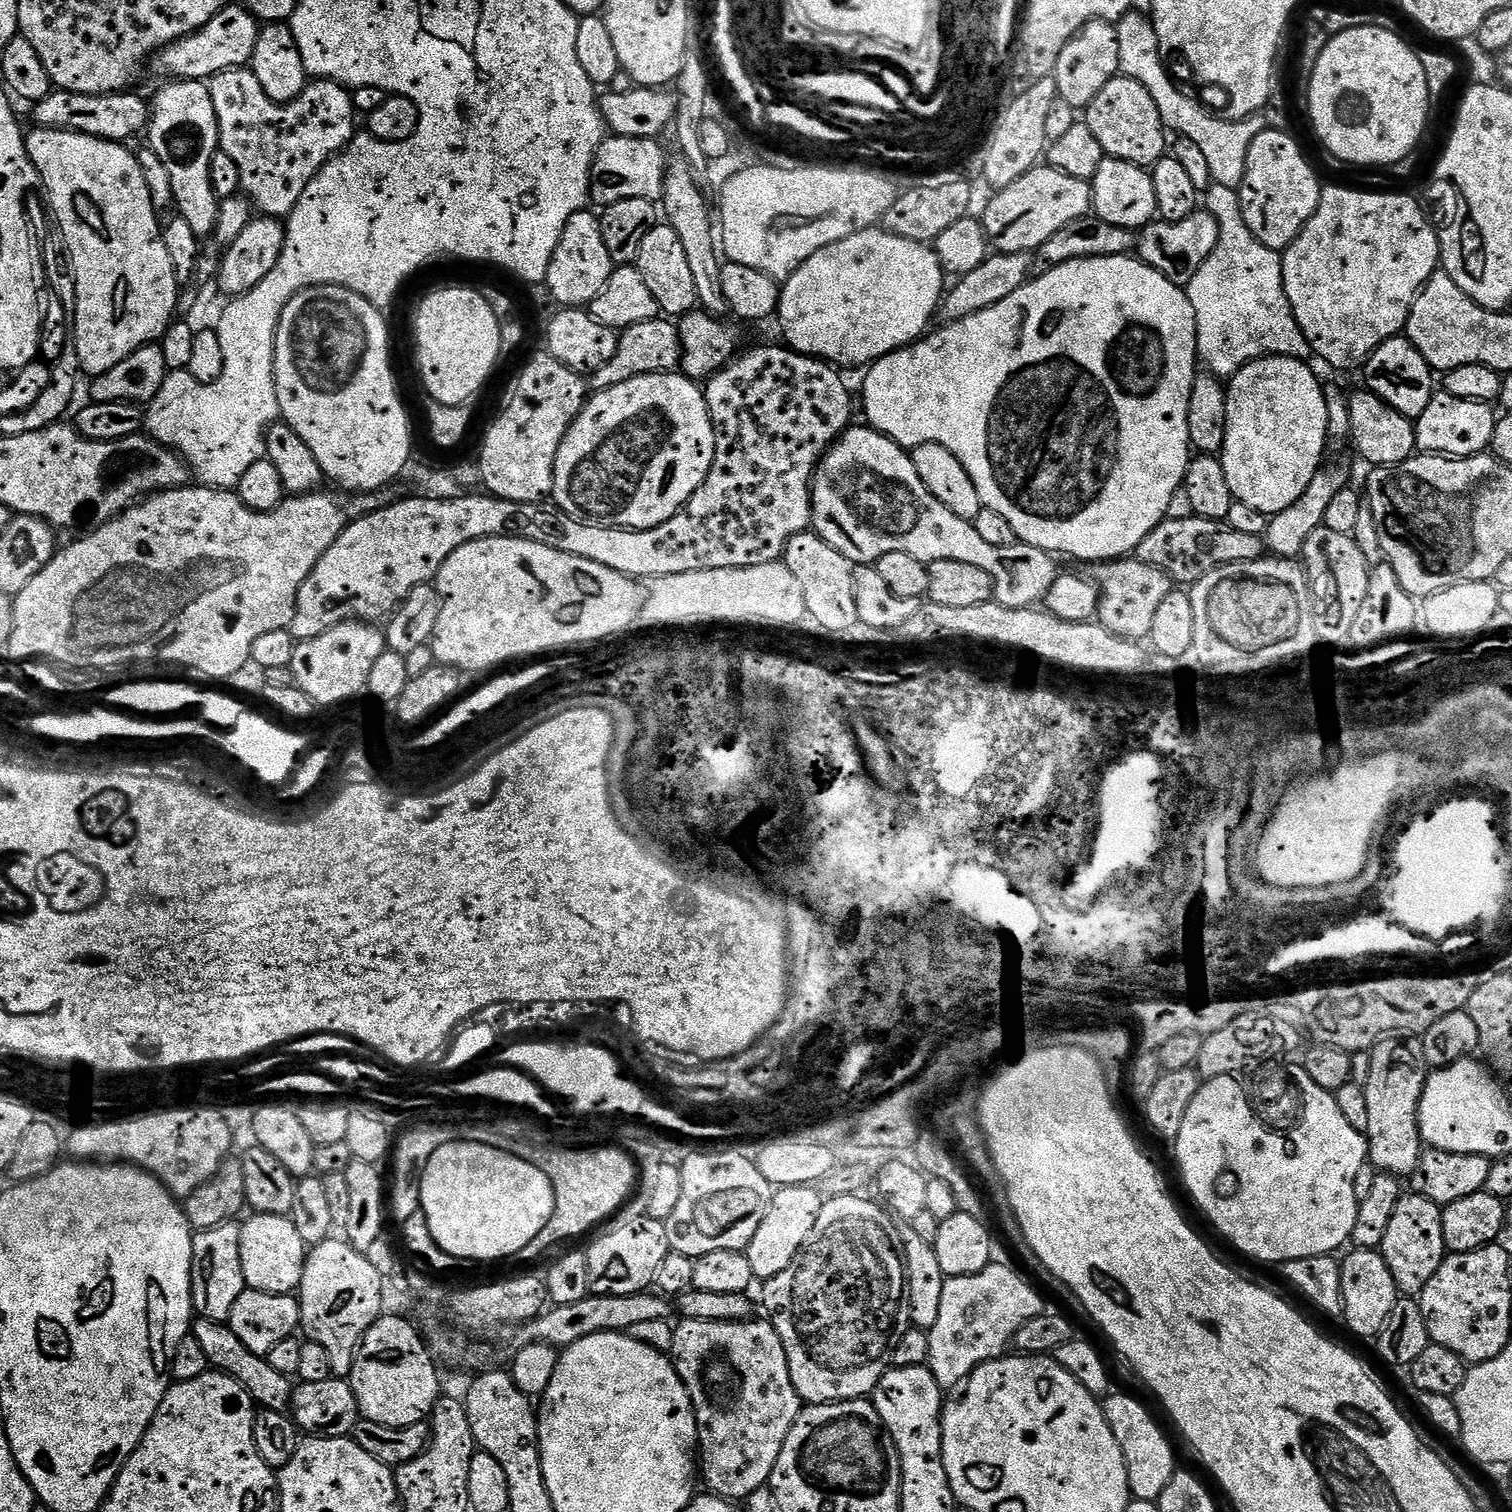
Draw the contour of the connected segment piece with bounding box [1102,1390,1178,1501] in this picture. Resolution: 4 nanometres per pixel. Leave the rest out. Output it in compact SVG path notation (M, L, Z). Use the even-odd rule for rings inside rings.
M1119 1390L1103 1397L1104 1417L1122 1450L1122 1458L1126 1462L1128 1490L1135 1499L1159 1501L1161 1494L1170 1486L1172 1477L1178 1471L1176 1452L1168 1441L1166 1433L1160 1429L1152 1412L1140 1400L1127 1396Z

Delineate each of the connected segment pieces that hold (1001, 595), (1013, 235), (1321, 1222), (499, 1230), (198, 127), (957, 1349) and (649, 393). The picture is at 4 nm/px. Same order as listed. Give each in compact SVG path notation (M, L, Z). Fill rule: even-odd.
M850 426L840 439L825 452L820 463L816 465L816 474L812 477L812 523L817 536L823 538L827 544L834 546L834 550L838 550L838 554L845 556L853 565L856 566L872 566L875 565L878 558L882 558L882 554L910 554L910 558L918 558L923 564L933 564L935 560L953 560L954 562L966 562L970 566L978 566L978 570L986 570L986 574L990 574L990 578L996 587L995 603L1001 604L1004 608L1013 610L1028 610L1039 600L1043 601L1047 597L1048 592L1052 588L1053 582L1058 575L1056 564L1049 553L1044 552L1040 548L1030 546L1027 542L1018 542L1014 546L1007 548L1006 546L990 546L990 542L986 542L976 529L975 523L970 520L958 518L958 514L954 514L954 510L946 510L946 506L942 506L942 502L938 502L938 498L934 498L934 494L930 494L930 490L926 490L926 482L922 482L922 478L918 478L918 470L912 461L912 454L909 449L902 447L898 442L894 442L889 436L883 436L871 426L863 426L864 428L856 428Z
M1035 166L1012 185L999 189L984 208L982 223L989 245L997 253L1035 253L1062 226L1092 212L1092 186L1082 178L1070 178L1062 170L1051 166Z
M1213 1075L1211 1078L1205 1079L1200 1085L1198 1094L1194 1094L1194 1102L1190 1102L1190 1110L1186 1110L1186 1118L1182 1118L1182 1130L1178 1130L1174 1141L1174 1147L1176 1147L1176 1164L1180 1167L1180 1176L1184 1179L1184 1184L1188 1187L1188 1192L1192 1195L1192 1200L1201 1208L1202 1211L1208 1215L1208 1220L1237 1248L1240 1252L1245 1252L1252 1260L1261 1260L1264 1264L1276 1264L1276 1266L1282 1266L1286 1262L1291 1260L1297 1260L1298 1258L1314 1258L1315 1256L1331 1256L1333 1254L1339 1253L1339 1248L1346 1245L1351 1241L1352 1231L1354 1230L1354 1218L1358 1218L1358 1206L1360 1201L1357 1200L1354 1194L1354 1178L1358 1178L1358 1170L1362 1170L1364 1164L1369 1163L1368 1158L1368 1138L1367 1135L1358 1130L1354 1130L1354 1126L1350 1126L1350 1122L1346 1122L1346 1117L1342 1115L1342 1110L1338 1110L1338 1102L1336 1101L1335 1095L1333 1093L1322 1090L1322 1086L1318 1086L1318 1082L1314 1082L1314 1078L1309 1076L1306 1078L1306 1091L1308 1091L1308 1120L1304 1120L1304 1129L1300 1132L1296 1132L1296 1137L1294 1138L1294 1143L1284 1144L1284 1140L1278 1139L1276 1136L1267 1136L1265 1132L1260 1132L1260 1124L1256 1124L1256 1120L1252 1120L1251 1114L1248 1112L1248 1104L1244 1104L1244 1096L1240 1096L1240 1088L1236 1088L1236 1084L1228 1084L1228 1075L1218 1076Z
M458 1138L453 1144L447 1144L434 1150L434 1158L430 1158L430 1162L426 1162L426 1170L422 1174L420 1183L420 1207L422 1219L430 1226L430 1234L434 1238L434 1242L438 1242L438 1246L447 1256L453 1257L457 1261L504 1260L507 1256L517 1255L519 1257L524 1248L530 1246L530 1242L534 1242L534 1238L538 1238L538 1234L542 1234L542 1226L546 1226L546 1222L550 1222L550 1214L554 1214L554 1190L550 1178L546 1178L546 1174L542 1174L542 1170L538 1170L538 1166L518 1158L512 1151L498 1148L495 1144L476 1144L473 1140Z
M177 79L175 82L168 82L164 89L157 94L156 97L151 97L150 100L150 119L146 129L147 143L154 150L154 154L158 154L158 158L162 158L162 166L166 166L166 170L170 170L170 186L172 187L172 198L174 201L175 211L178 216L185 219L190 224L194 234L199 238L208 238L213 235L216 226L216 220L220 217L221 201L216 198L216 188L212 185L212 159L218 156L218 149L220 147L220 135L218 134L218 118L214 114L214 102L210 98L210 90L208 84L203 80L181 80Z
M999 1262L987 1264L978 1274L947 1277L942 1286L938 1322L934 1322L934 1326L927 1329L930 1338L930 1354L926 1366L940 1383L941 1389L948 1390L955 1384L963 1385L978 1366L991 1360L998 1360L1005 1355L1015 1341L1020 1327L1040 1315L1045 1308L1043 1298L1023 1278L1014 1269L1007 1268Z
M676 370L635 375L602 389L597 396L596 393L589 395L588 403L558 446L551 499L556 507L578 522L632 528L635 532L656 528L688 503L712 469L716 439L704 388L691 376Z

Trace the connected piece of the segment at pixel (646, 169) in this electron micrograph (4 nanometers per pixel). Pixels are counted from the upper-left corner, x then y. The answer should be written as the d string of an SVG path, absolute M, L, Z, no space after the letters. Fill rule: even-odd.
M609 135L600 143L592 163L590 200L593 205L607 206L622 202L622 198L646 198L656 202L664 195L664 173L669 157L660 149L661 141L653 138L626 138Z

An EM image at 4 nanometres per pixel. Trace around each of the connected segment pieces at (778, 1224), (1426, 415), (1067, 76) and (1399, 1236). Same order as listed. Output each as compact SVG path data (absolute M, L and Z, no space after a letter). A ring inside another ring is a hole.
M799 1184L793 1188L777 1187L773 1191L770 1210L766 1214L766 1218L762 1218L762 1226L758 1226L758 1234L754 1234L754 1238L748 1243L746 1249L750 1270L757 1281L763 1282L782 1274L786 1270L786 1266L790 1266L790 1262L794 1262L800 1249L807 1244L808 1239L812 1236L814 1222L818 1222L821 1203L821 1193L812 1186Z
M1440 390L1433 395L1430 406L1415 421L1416 447L1424 454L1439 454L1449 458L1479 456L1491 445L1497 413L1492 413L1493 405L1479 400L1454 398Z
M1092 20L1085 28L1076 32L1074 38L1070 38L1070 42L1066 42L1066 46L1062 46L1062 54L1058 54L1058 62L1054 66L1051 76L1057 84L1057 97L1062 102L1070 102L1072 108L1084 110L1087 109L1090 102L1094 102L1094 98L1098 98L1098 94L1102 94L1102 90L1106 90L1106 86L1111 80L1116 79L1119 71L1118 34L1115 23L1107 20Z
M1419 1194L1411 1195L1401 1195L1398 1207L1390 1217L1386 1238L1382 1238L1378 1251L1384 1257L1386 1266L1390 1266L1390 1274L1394 1274L1397 1293L1416 1298L1426 1282L1430 1282L1430 1278L1438 1274L1438 1266L1442 1266L1446 1249L1442 1238L1441 1205L1430 1202L1430 1198Z

